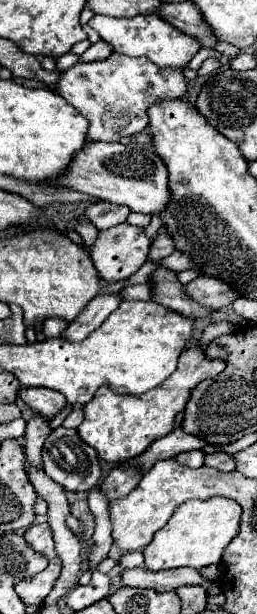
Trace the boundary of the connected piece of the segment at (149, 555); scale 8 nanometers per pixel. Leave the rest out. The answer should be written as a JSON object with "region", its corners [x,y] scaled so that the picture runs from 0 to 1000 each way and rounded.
{"region":[[[887,811],[817,814],[739,814],[677,834],[638,860],[623,860],[591,883],[560,893],[560,919],[576,928],[669,928],[700,922],[794,925],[848,919],[879,886],[918,873],[934,850],[934,824]]]}

